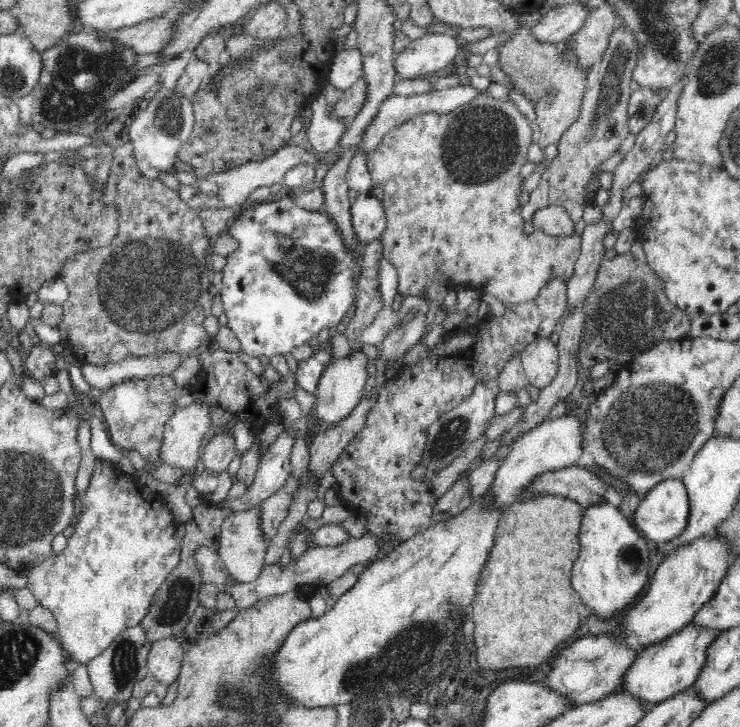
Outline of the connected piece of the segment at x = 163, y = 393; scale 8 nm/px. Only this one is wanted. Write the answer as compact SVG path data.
M158 374L144 379L130 379L103 390L97 405L103 413L111 442L125 452L138 451L151 466L160 466L163 463L159 458L164 428L176 412L176 405L169 400L174 387L172 375Z

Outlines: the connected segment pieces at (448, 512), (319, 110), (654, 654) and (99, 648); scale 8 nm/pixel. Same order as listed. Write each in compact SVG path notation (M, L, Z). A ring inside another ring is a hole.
M470 476L456 480L451 488L435 501L432 513L433 524L454 518L454 516L457 516L457 514L469 507L472 498L469 493L470 485L468 485L468 478Z
M322 93L311 101L312 119L306 131L305 143L316 151L329 151L336 147L351 121L334 117L324 112Z
M689 623L672 636L640 650L623 676L622 692L628 692L630 698L650 706L684 693L705 663L705 650L719 634L720 631L713 628L701 628Z
M100 458L96 460L96 466L94 466L94 472L92 472L92 478L90 478L90 486L86 495L82 498L82 506L82 517L80 517L75 524L74 533L67 538L68 545L66 549L57 556L55 556L53 552L48 559L45 559L36 566L30 567L26 575L27 587L32 591L34 597L38 599L39 609L46 609L52 612L57 620L58 628L56 635L58 636L58 641L63 652L67 652L67 656L78 664L87 664L90 659L98 656L105 648L108 648L110 643L125 628L133 627L141 623L143 616L146 616L147 610L151 605L153 594L160 588L160 585L167 580L171 570L178 564L182 546L178 544L178 540L174 537L174 531L178 523L164 505L163 497L157 492L150 492L150 488L145 488L144 484L138 482L136 478L134 481L128 480L112 461L106 459L101 460Z

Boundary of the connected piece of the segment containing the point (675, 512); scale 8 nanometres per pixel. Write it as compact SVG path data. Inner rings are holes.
M680 479L662 480L641 497L641 502L633 514L633 524L645 538L655 543L668 542L687 528L689 498L686 487Z

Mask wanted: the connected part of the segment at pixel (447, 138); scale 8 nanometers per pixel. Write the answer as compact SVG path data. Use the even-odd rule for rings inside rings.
M480 91L470 102L462 102L460 106L455 106L454 110L447 113L432 113L429 111L420 112L410 120L402 122L394 129L389 130L382 136L380 144L370 154L366 154L367 167L371 175L372 182L376 188L384 192L384 213L386 213L387 223L382 232L381 243L383 246L383 256L387 258L396 268L398 275L397 290L404 296L418 296L426 292L426 288L432 284L436 273L444 274L451 279L452 286L471 287L483 289L483 292L498 296L504 301L508 301L509 306L523 303L528 299L535 299L540 289L547 284L548 280L560 277L567 280L574 274L575 262L581 252L580 235L570 236L548 236L538 228L531 234L524 233L524 219L520 217L522 205L518 203L518 195L522 191L522 179L520 178L520 168L528 162L528 148L532 148L532 124L524 112L520 112L520 104L512 100L512 96L502 94L492 96L492 92Z

